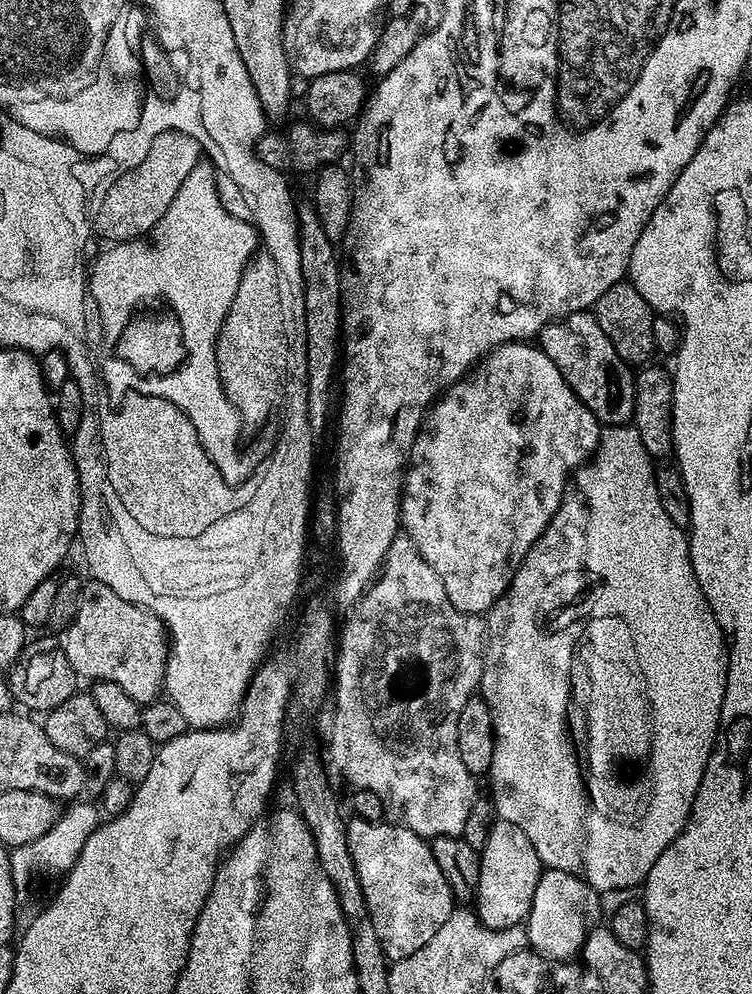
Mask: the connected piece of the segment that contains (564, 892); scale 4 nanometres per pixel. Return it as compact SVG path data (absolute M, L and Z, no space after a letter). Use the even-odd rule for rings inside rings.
M553 868L541 871L538 890L534 890L534 902L528 911L526 931L527 947L550 960L571 961L581 955L589 928L602 916L600 896L595 888L576 875Z

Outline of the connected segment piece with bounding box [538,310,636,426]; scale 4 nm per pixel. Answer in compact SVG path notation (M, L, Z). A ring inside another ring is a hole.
M591 311L572 312L567 318L561 318L540 331L538 346L558 366L562 378L574 390L574 394L596 415L601 425L629 423L634 417L634 398L636 381L633 369L621 358L618 350L602 334L595 315Z

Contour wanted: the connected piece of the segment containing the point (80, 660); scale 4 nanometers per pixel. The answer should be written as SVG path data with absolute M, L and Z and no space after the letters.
M103 580L85 583L78 614L63 629L62 636L62 651L77 677L118 682L142 706L161 695L170 643L168 629L150 610L118 598Z

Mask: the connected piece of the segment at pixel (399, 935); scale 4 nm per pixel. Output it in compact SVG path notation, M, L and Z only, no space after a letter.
M349 819L348 845L378 942L382 942L389 961L395 962L410 958L438 934L442 922L450 918L454 897L442 870L438 870L431 843L403 823L388 823Z

